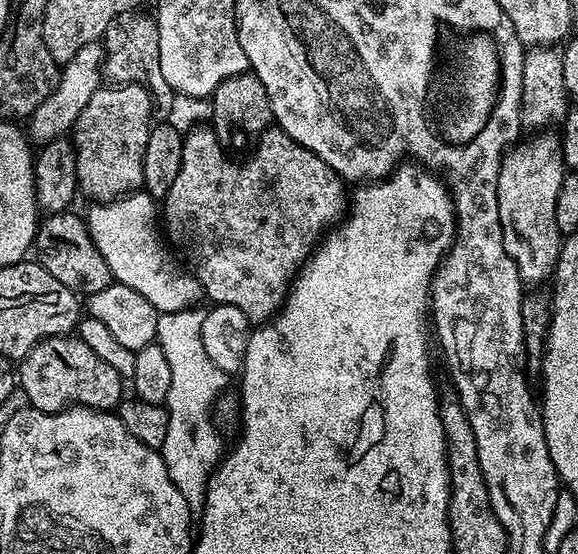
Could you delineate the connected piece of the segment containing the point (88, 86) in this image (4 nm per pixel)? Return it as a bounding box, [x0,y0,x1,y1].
[26,42,106,143]

